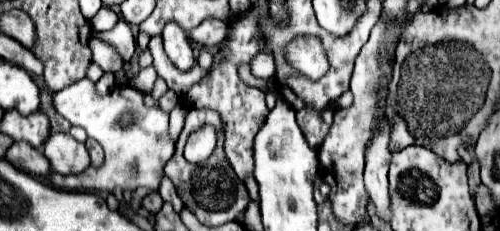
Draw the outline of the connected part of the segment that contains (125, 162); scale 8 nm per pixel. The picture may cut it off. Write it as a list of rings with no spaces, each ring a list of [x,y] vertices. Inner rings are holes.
[[[83,78],[69,88],[63,88],[53,94],[55,108],[61,116],[69,112],[69,122],[75,126],[85,128],[87,136],[95,138],[103,150],[105,150],[105,160],[99,168],[89,166],[81,174],[73,176],[63,176],[57,172],[49,174],[49,182],[55,188],[63,190],[101,190],[101,192],[113,192],[115,188],[125,190],[135,190],[139,186],[157,190],[163,166],[175,152],[175,144],[167,136],[167,124],[169,124],[169,114],[165,114],[161,108],[147,108],[143,104],[143,94],[131,86],[119,86],[113,88],[109,94],[101,96],[97,94],[95,82],[89,78]],[[131,110],[135,112],[135,124],[129,128],[119,126],[119,116]]]

